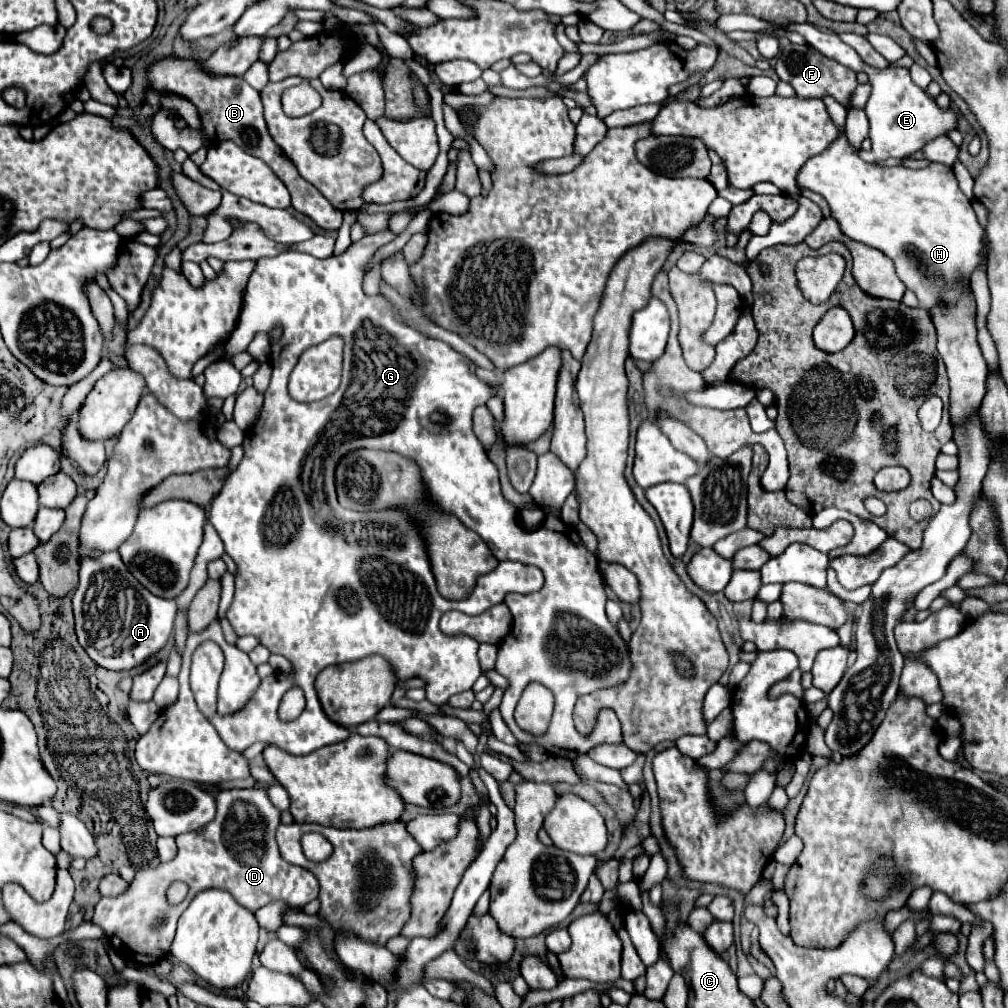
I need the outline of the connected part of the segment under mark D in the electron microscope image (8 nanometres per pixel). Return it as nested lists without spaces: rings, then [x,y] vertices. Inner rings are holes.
[[[231,788],[231,790],[219,792],[215,820],[211,820],[211,824],[203,826],[197,832],[181,834],[177,838],[177,856],[173,860],[163,862],[157,868],[137,870],[133,882],[127,886],[127,890],[123,894],[115,896],[115,898],[101,898],[99,904],[95,906],[95,916],[91,922],[97,924],[99,928],[103,928],[103,932],[109,936],[109,940],[119,956],[123,956],[129,962],[149,966],[149,964],[159,962],[169,952],[179,916],[189,906],[189,902],[195,898],[195,894],[199,894],[207,888],[219,888],[219,890],[229,892],[241,906],[245,906],[251,912],[259,910],[263,904],[269,904],[271,900],[287,900],[289,904],[299,904],[299,908],[303,908],[307,902],[317,898],[319,882],[309,870],[305,870],[301,866],[293,866],[281,858],[281,854],[277,850],[277,842],[275,842],[275,832],[277,832],[279,824],[281,824],[281,812],[271,804],[265,788]],[[177,880],[185,882],[189,886],[189,894],[181,904],[171,906],[167,902],[167,888]],[[161,918],[165,922],[163,922],[163,926],[157,928],[155,924]]]

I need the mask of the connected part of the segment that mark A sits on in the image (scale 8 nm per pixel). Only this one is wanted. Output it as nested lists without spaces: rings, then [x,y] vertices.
[[[117,550],[85,556],[79,570],[79,586],[73,592],[75,630],[85,652],[107,670],[129,670],[157,654],[173,632],[175,600],[153,596],[127,570]]]

